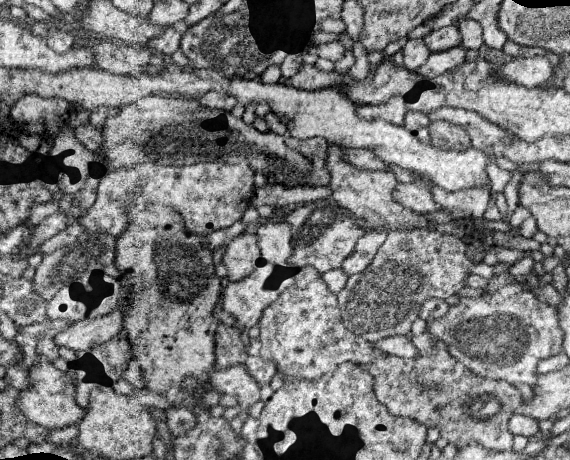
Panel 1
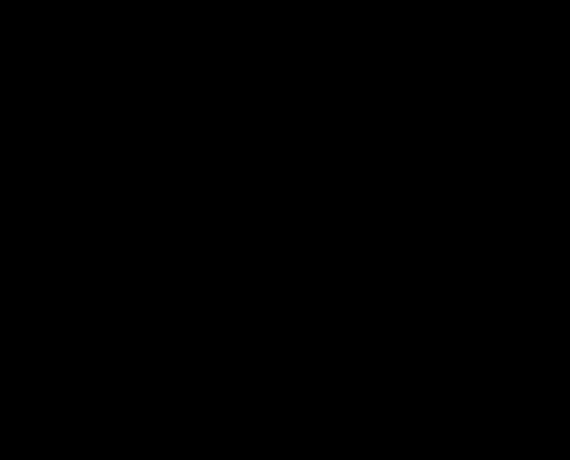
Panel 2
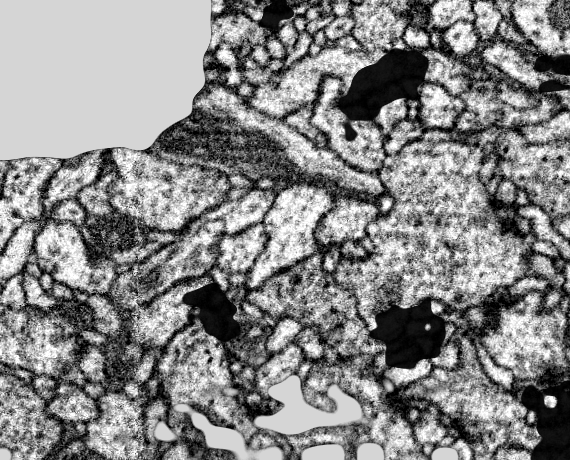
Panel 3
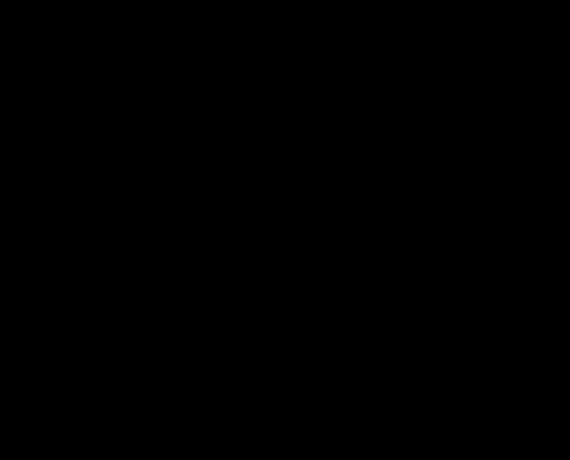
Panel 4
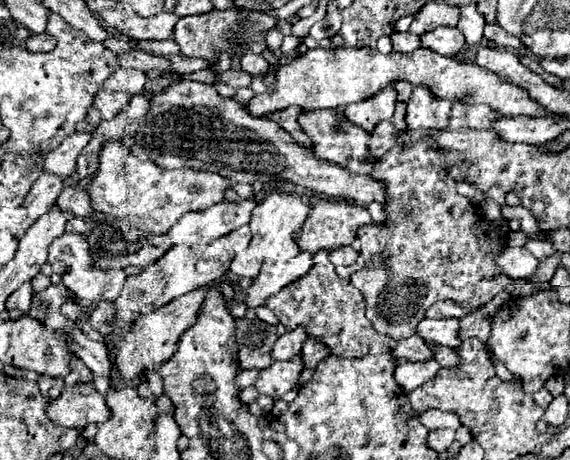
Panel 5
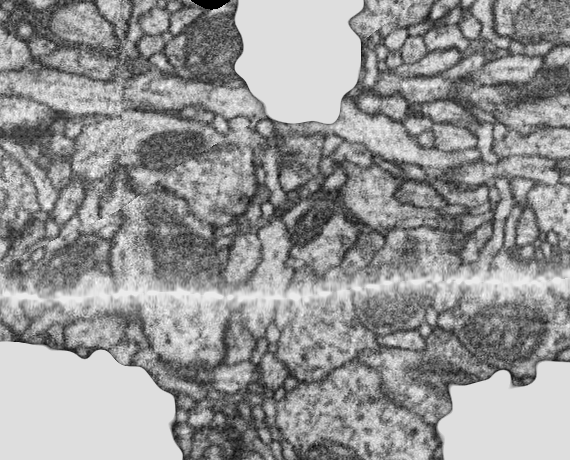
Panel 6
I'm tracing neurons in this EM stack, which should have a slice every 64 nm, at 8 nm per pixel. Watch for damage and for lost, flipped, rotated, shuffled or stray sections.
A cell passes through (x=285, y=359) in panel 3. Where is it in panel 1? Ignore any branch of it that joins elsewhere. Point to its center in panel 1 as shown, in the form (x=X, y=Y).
(x=237, y=381)

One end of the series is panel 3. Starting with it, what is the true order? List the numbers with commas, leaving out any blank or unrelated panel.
3, 5, 1, 6

